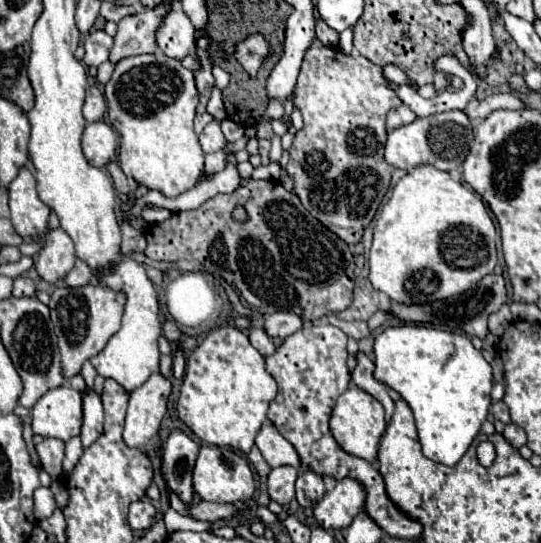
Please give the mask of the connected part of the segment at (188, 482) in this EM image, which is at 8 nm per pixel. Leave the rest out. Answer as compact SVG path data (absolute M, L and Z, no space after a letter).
M174 430L164 446L162 462L164 462L164 474L170 490L184 502L192 504L194 500L194 488L192 488L192 470L198 456L198 444L190 440L180 430Z

